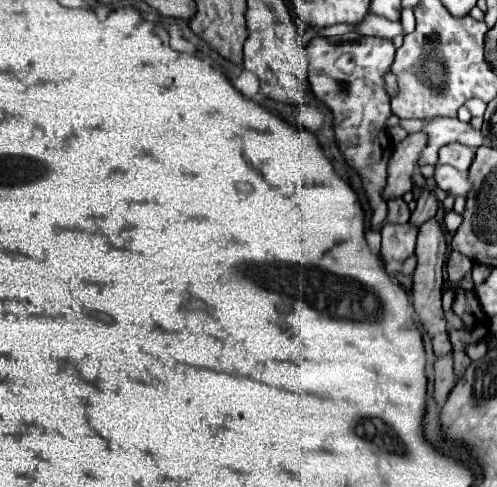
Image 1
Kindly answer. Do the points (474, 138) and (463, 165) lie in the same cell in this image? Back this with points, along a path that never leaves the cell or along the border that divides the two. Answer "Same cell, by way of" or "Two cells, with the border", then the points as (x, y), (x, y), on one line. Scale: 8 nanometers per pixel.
Two cells, with the border (437, 164), (438, 154), (441, 150), (441, 147), (444, 147), (449, 143), (459, 142), (461, 145), (468, 145), (470, 148), (476, 148)

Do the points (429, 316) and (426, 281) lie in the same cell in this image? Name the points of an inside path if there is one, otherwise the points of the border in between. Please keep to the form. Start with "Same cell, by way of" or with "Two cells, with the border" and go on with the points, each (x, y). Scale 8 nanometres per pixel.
Same cell, by way of (424, 298)

